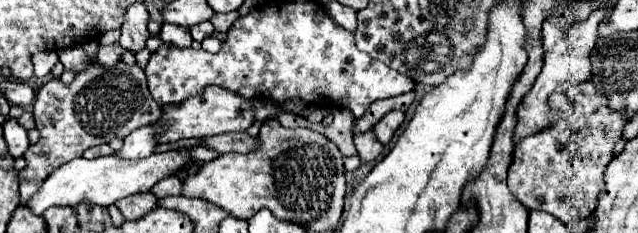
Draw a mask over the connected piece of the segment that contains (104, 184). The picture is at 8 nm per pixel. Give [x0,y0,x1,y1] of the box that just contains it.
[24,149,190,215]

